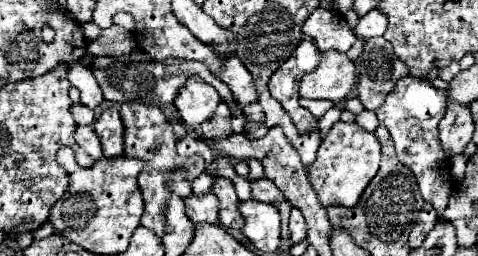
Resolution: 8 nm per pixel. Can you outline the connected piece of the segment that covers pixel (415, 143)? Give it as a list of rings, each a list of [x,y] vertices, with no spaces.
[[[406,75],[394,85],[394,89],[388,93],[384,103],[374,111],[378,117],[378,123],[390,131],[398,161],[414,173],[424,201],[432,203],[438,213],[446,209],[448,197],[454,187],[452,175],[448,169],[450,161],[440,149],[440,139],[438,139],[438,123],[446,113],[446,103],[448,103],[446,93],[436,89],[430,81],[422,77]]]

